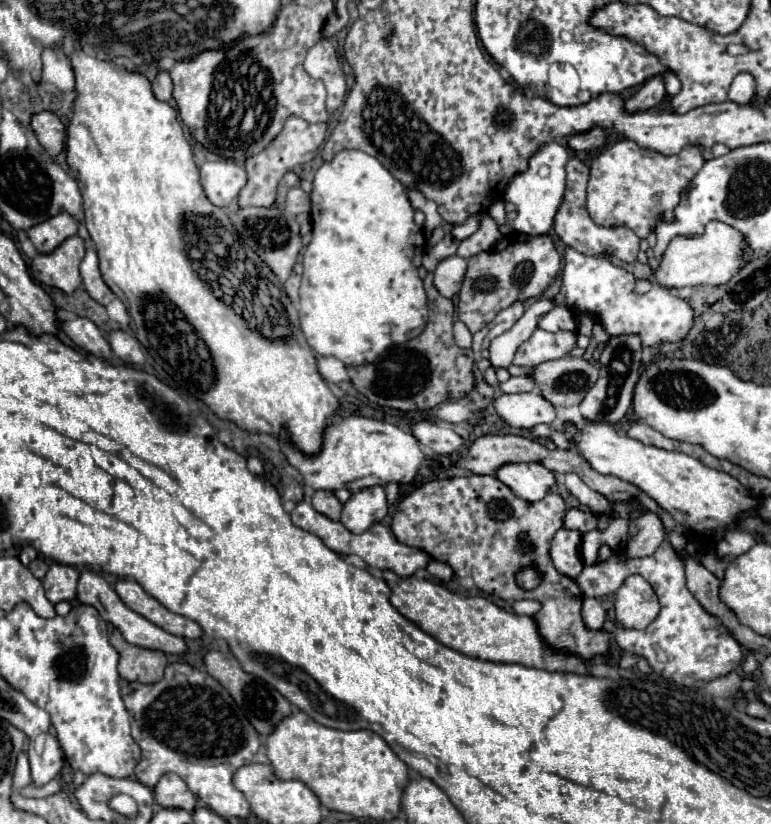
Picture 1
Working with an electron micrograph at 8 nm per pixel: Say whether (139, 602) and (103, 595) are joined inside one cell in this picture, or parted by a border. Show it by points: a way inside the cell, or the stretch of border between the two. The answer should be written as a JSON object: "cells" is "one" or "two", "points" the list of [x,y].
{"cells":"two","points":[[113,584],[118,596],[120,596],[122,602],[130,610],[137,612],[140,616],[144,616],[146,620],[150,620],[150,622],[156,625]]}

